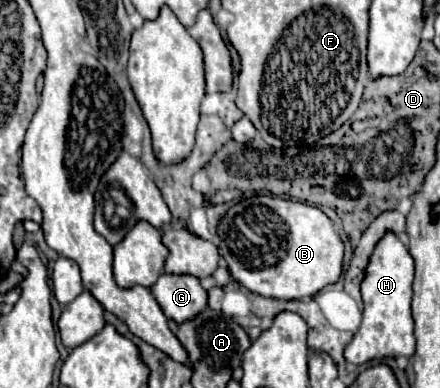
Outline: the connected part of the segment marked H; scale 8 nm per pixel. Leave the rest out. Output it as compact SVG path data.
M387 231L375 245L365 267L365 277L361 283L361 295L365 303L363 323L359 331L353 335L353 341L345 347L345 359L349 363L359 365L377 357L413 355L415 337L411 315L411 297L413 297L411 283L413 283L413 257L401 243L401 239L393 231Z

